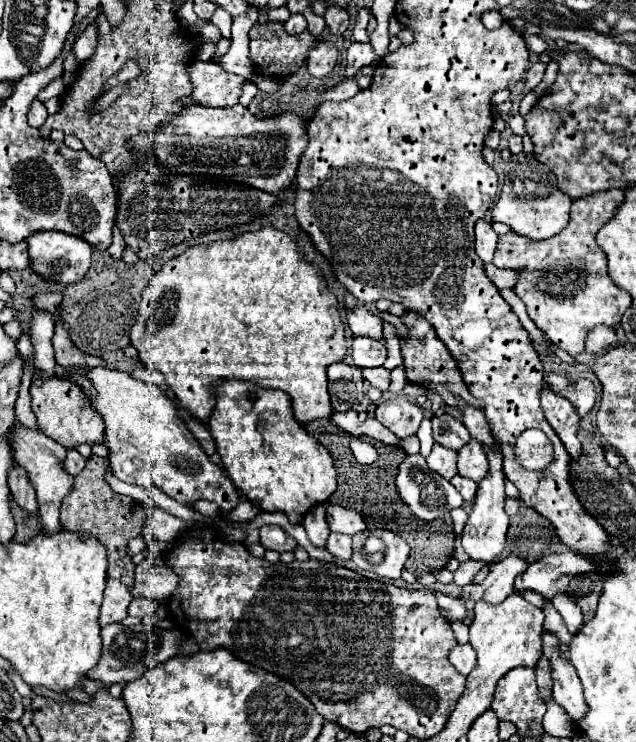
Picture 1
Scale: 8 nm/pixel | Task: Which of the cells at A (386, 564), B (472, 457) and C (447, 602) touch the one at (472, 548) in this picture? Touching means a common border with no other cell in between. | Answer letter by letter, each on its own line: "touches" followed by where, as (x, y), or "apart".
A: apart
B: touches (488, 465)
C: apart

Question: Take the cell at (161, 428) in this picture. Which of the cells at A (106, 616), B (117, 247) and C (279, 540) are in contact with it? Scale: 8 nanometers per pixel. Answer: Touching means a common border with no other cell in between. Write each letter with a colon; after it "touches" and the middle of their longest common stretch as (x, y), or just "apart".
A: apart
B: apart
C: apart

